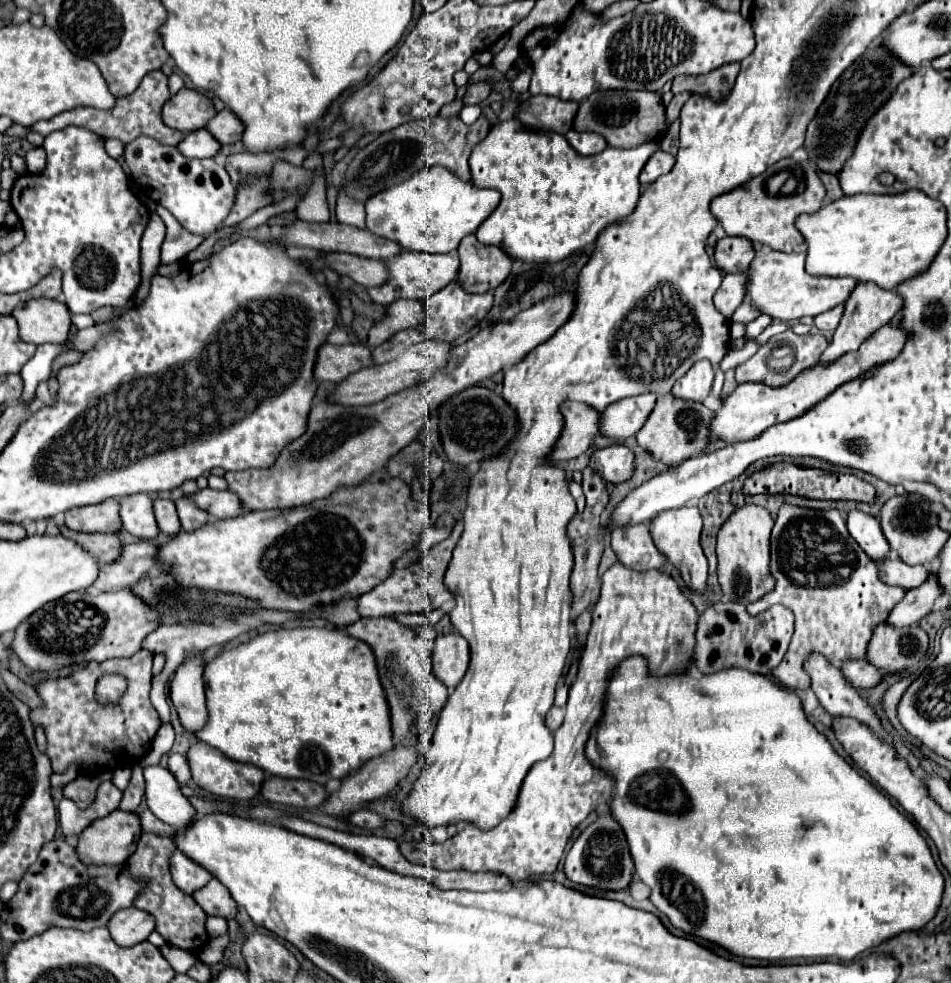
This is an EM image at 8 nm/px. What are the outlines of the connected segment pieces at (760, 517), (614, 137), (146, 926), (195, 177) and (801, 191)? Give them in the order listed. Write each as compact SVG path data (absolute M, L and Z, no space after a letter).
M743 505L731 513L717 535L717 579L725 597L739 603L753 603L773 589L775 581L769 573L769 535L773 517L765 507Z
M599 91L589 95L585 101L579 103L573 129L575 131L591 131L591 133L601 133L605 141L611 147L637 147L657 133L665 129L663 125L663 113L665 107L661 103L661 97L651 91Z
M127 907L119 909L119 913L111 917L107 929L117 945L131 947L149 937L149 933L155 929L155 919L137 907Z
M141 135L125 145L125 161L131 169L131 177L149 191L153 201L169 209L187 231L211 237L225 227L223 221L235 205L237 187L225 167L215 159L187 159L175 147L161 145L155 139Z
M789 157L789 159L783 159L777 165L773 165L767 173L751 179L749 183L733 189L729 193L723 193L723 195L715 197L711 201L711 213L721 223L721 227L725 229L727 235L741 235L741 237L747 237L751 241L765 243L765 245L769 245L775 251L791 253L797 245L803 243L803 235L795 229L795 217L801 215L801 213L815 213L815 211L819 211L823 197L825 197L825 187L821 183L815 167L809 161L797 163L797 161L793 161Z

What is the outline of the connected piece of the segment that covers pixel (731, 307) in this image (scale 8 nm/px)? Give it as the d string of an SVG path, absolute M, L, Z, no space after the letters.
M731 273L731 275L723 277L723 283L717 289L717 293L713 297L713 303L715 303L715 309L719 313L723 313L727 319L743 303L745 283L747 283L747 275L745 273L741 273L741 275L733 275Z

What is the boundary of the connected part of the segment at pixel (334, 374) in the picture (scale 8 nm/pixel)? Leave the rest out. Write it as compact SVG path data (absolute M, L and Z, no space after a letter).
M323 343L317 351L317 363L313 369L315 381L333 381L339 383L347 375L371 367L371 351L365 345L359 343L347 343L347 345L331 345Z

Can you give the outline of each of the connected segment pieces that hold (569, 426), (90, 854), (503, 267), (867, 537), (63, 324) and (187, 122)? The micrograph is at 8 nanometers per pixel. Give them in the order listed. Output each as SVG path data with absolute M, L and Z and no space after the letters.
M565 401L561 407L565 417L563 433L551 453L553 461L567 461L585 453L593 439L599 435L599 417L597 409L591 409L579 401Z
M115 809L111 815L93 821L89 827L83 829L77 843L77 857L85 861L85 865L123 865L137 847L137 835L141 833L139 817L133 813L125 813Z
M475 235L465 237L457 251L461 261L457 283L467 293L493 291L511 273L513 259L499 247L479 243Z
M851 509L847 513L847 529L849 529L851 537L861 545L861 549L873 561L881 561L887 555L889 543L883 537L879 521L873 515L863 513L859 509Z
M31 299L11 313L19 323L19 337L27 343L65 343L71 329L67 305L57 299Z
M181 89L163 107L163 123L183 133L205 127L213 115L215 109L211 99L195 89Z

